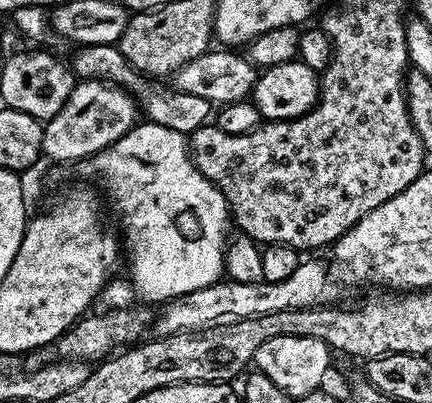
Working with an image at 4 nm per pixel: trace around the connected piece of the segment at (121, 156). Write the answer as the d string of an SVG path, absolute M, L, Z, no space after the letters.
M138 122L112 146L80 161L79 168L85 176L97 176L105 187L104 195L113 196L113 208L121 219L123 244L129 247L129 276L134 290L145 299L142 301L176 300L222 279L227 243L225 227L231 224L229 209L221 191L194 166L184 131L171 130L166 124Z

